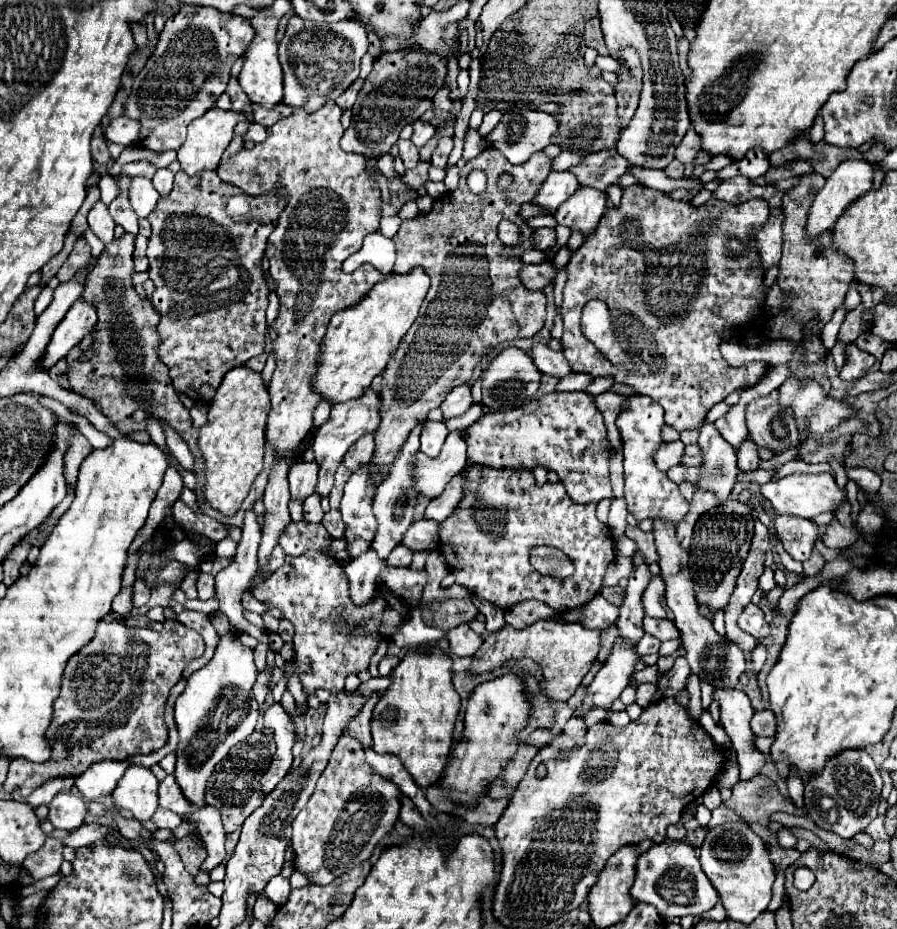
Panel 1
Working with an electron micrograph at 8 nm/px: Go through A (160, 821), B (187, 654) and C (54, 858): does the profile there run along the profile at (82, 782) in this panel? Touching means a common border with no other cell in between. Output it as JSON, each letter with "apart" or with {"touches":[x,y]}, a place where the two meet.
{"A":"apart","B":{"touches":[98,762]},"C":"apart"}

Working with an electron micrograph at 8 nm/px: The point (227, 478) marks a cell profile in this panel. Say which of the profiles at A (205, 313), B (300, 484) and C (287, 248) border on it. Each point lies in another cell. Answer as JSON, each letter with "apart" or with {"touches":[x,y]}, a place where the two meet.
{"A":{"touches":[221,380]},"B":"apart","C":{"touches":[268,413]}}

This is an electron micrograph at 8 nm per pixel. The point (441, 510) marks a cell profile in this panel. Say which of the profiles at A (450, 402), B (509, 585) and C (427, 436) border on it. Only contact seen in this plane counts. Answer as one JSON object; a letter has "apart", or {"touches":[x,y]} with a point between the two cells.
{"A":"apart","B":{"touches":[460,500]},"C":"apart"}

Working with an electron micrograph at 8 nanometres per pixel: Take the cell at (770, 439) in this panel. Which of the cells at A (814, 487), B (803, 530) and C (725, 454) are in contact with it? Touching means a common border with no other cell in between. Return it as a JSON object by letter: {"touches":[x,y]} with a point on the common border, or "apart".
{"A":"apart","B":"apart","C":"apart"}

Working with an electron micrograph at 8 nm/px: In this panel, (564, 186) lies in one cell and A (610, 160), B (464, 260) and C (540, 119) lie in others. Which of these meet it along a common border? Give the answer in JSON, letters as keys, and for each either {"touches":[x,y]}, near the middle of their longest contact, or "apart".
{"A":{"touches":[574,177]},"B":{"touches":[541,187]},"C":"apart"}

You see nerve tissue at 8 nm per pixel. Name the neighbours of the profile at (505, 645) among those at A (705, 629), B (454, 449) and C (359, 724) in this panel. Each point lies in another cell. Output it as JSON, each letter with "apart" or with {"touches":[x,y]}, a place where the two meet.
{"A":"apart","B":"apart","C":"apart"}

